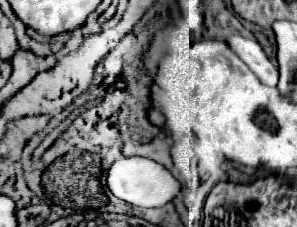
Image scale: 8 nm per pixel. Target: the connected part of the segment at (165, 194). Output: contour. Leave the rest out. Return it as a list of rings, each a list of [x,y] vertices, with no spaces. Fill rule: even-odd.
[[[121,157],[107,171],[107,187],[117,197],[133,207],[163,207],[181,191],[181,183],[157,161],[147,157]]]

